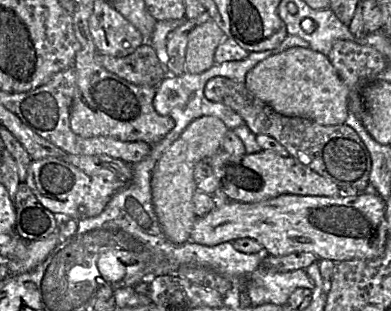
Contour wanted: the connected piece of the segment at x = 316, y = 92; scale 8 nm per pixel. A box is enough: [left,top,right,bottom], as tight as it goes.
[247,47,349,125]

